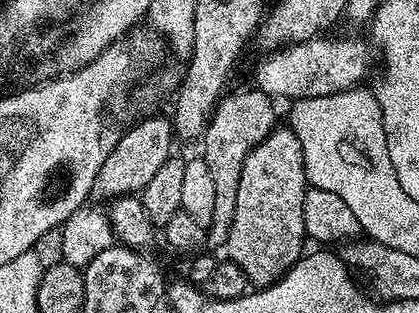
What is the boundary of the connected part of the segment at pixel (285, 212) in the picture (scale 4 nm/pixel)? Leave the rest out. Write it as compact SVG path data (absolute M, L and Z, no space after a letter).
M290 128L272 130L269 136L265 136L265 140L261 140L261 144L257 144L257 148L253 148L253 152L249 152L249 156L245 156L245 164L241 168L241 180L237 184L233 220L227 230L225 251L227 250L226 257L237 263L241 272L245 272L252 287L273 285L303 257L305 253L303 242L305 243L307 238L303 205L307 188L301 140L297 140L297 136Z

